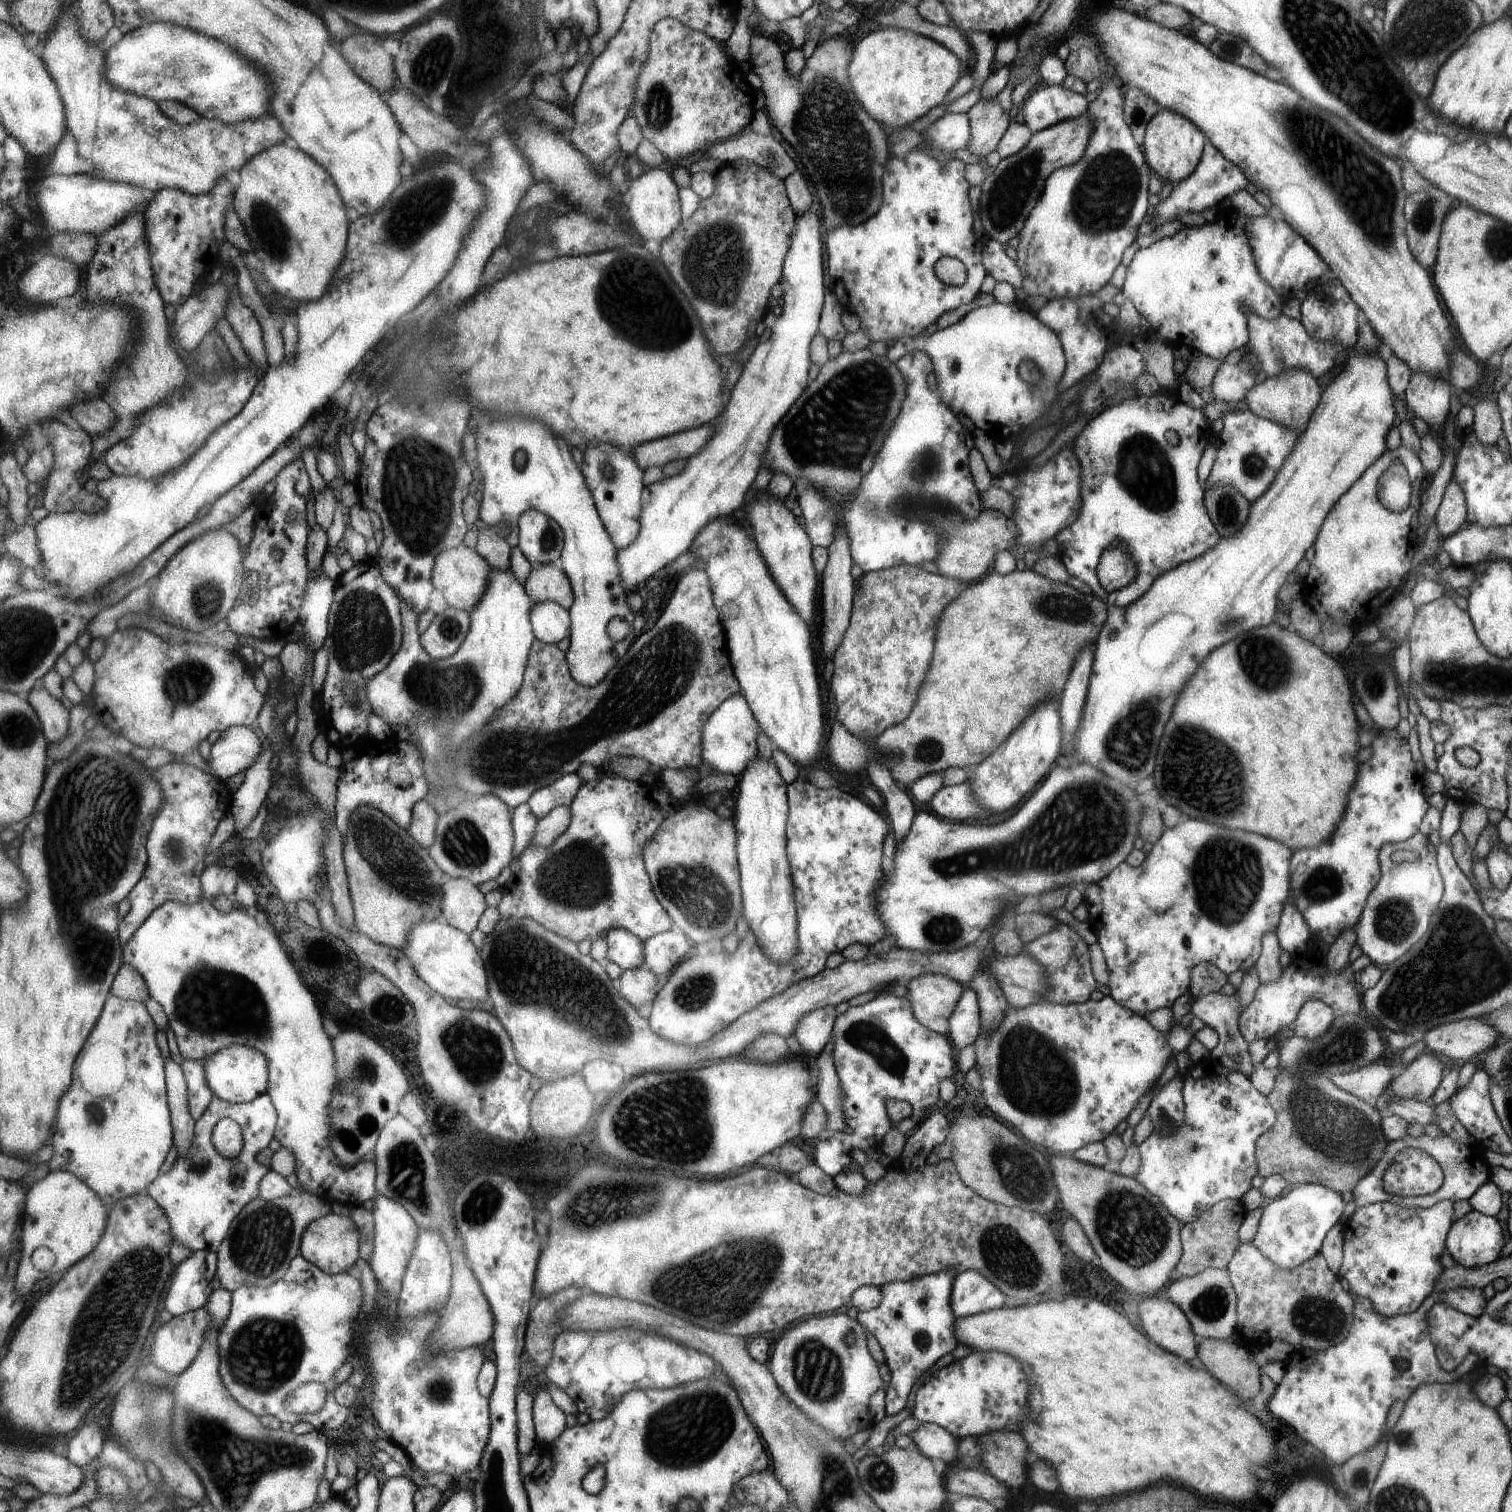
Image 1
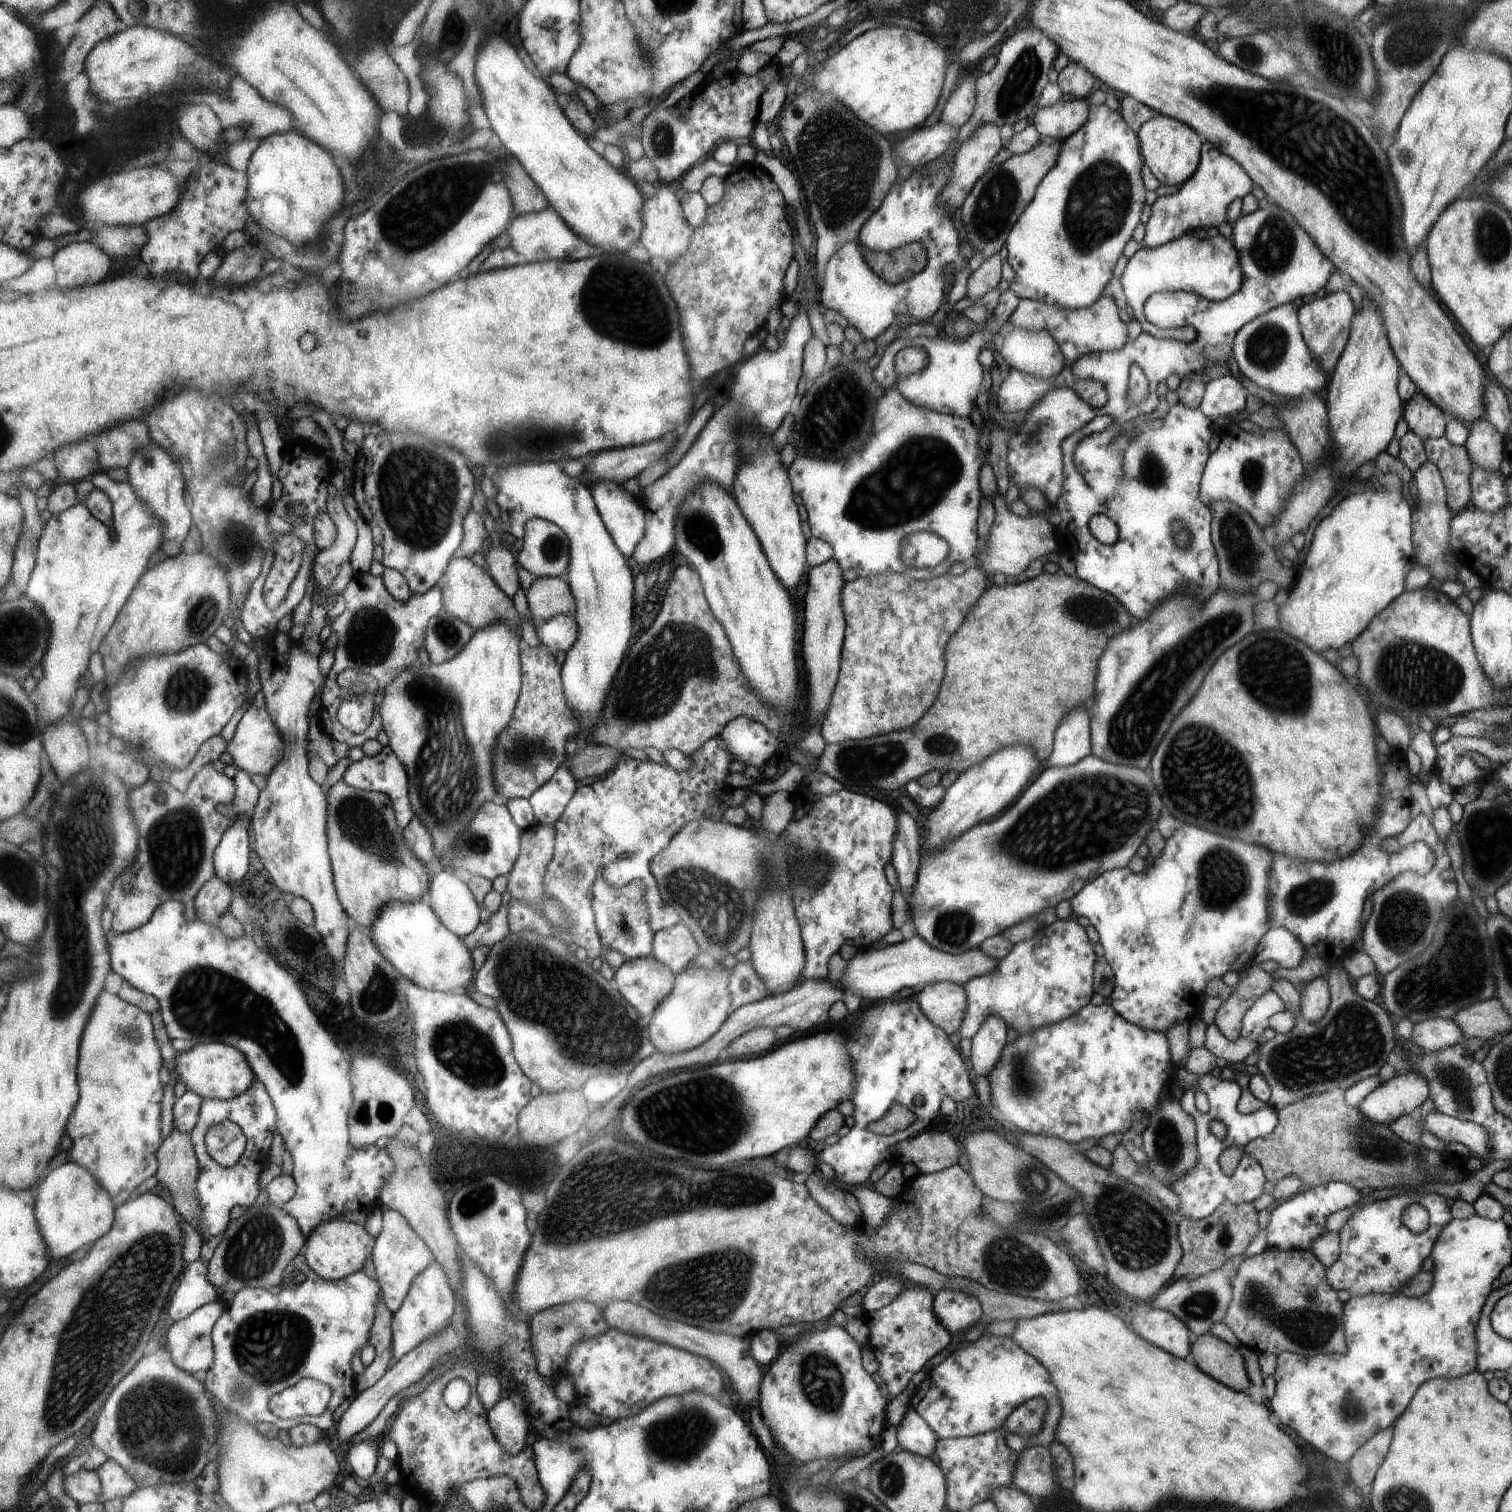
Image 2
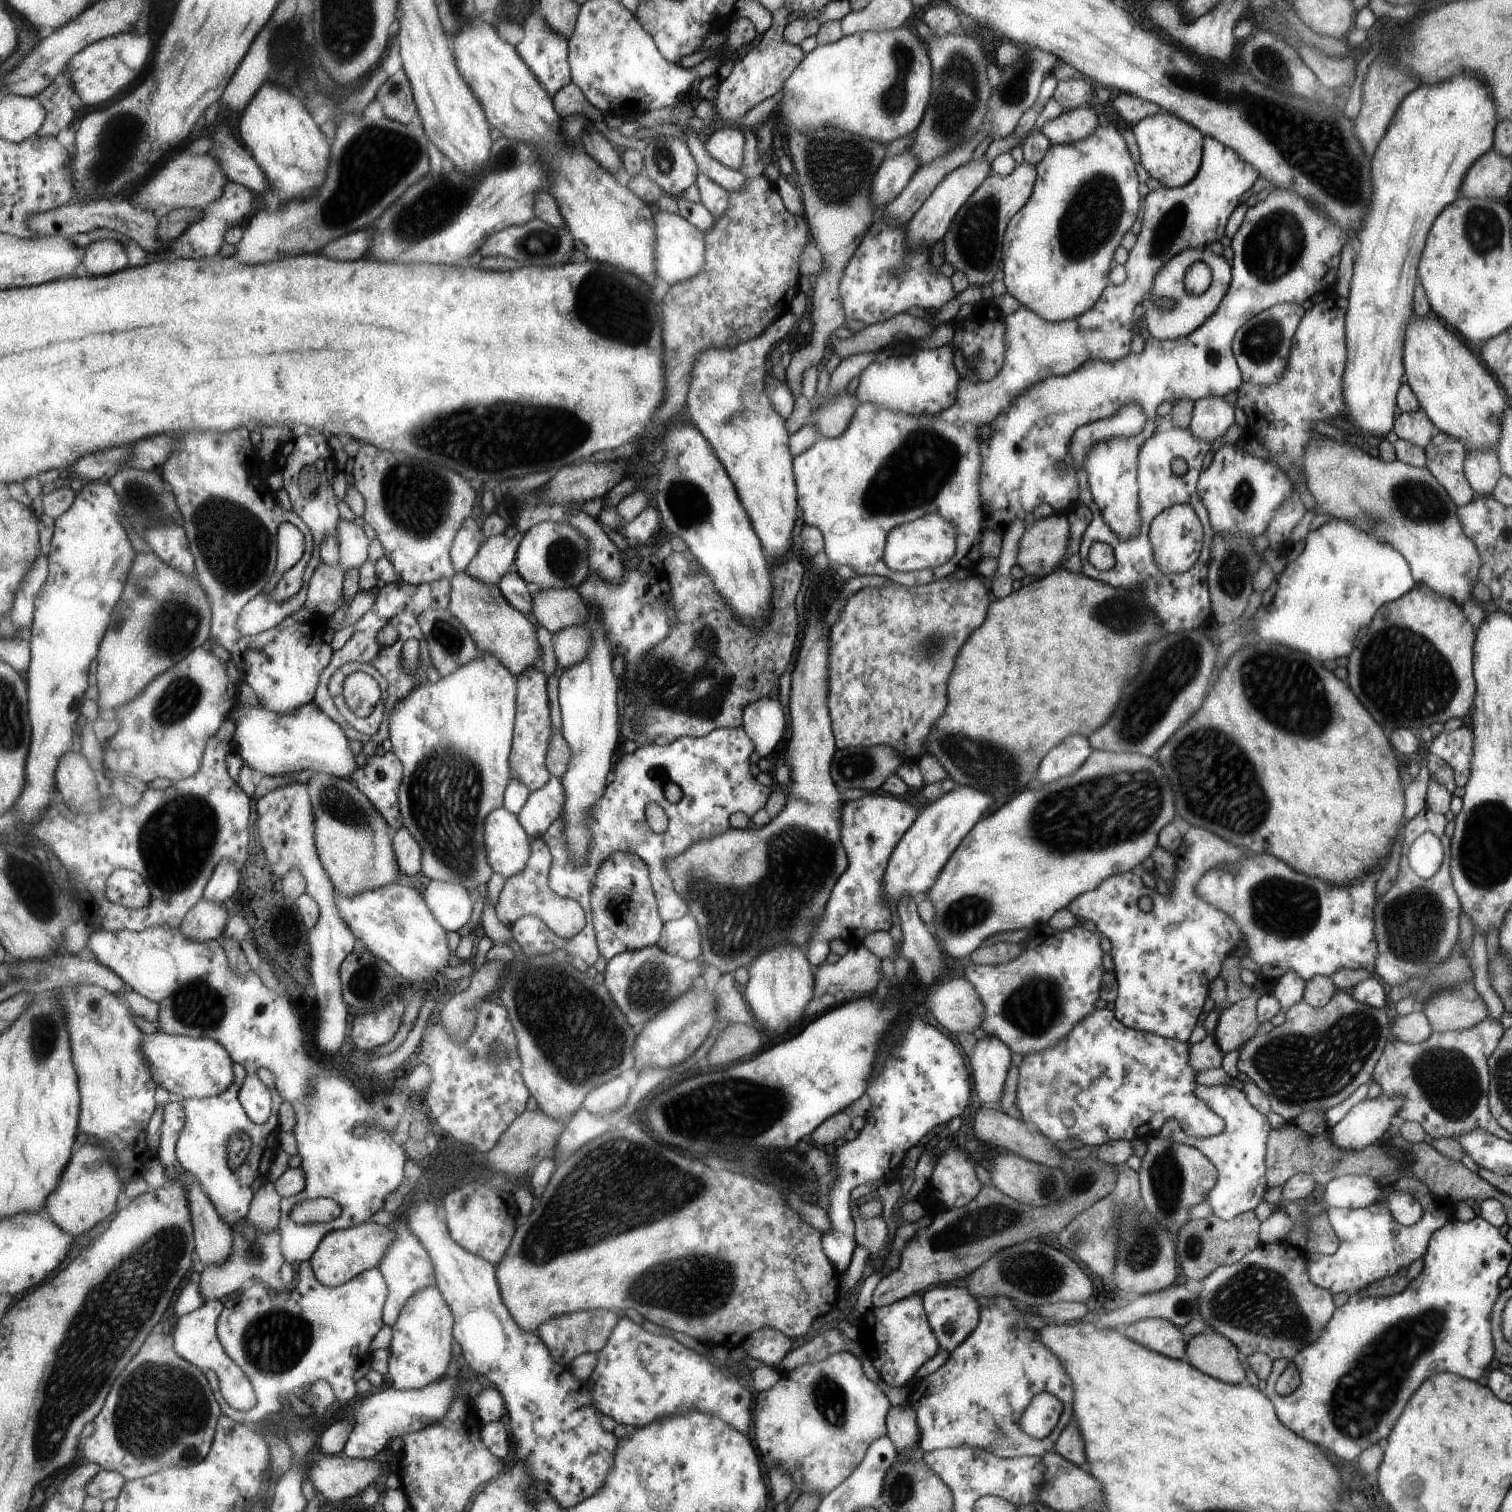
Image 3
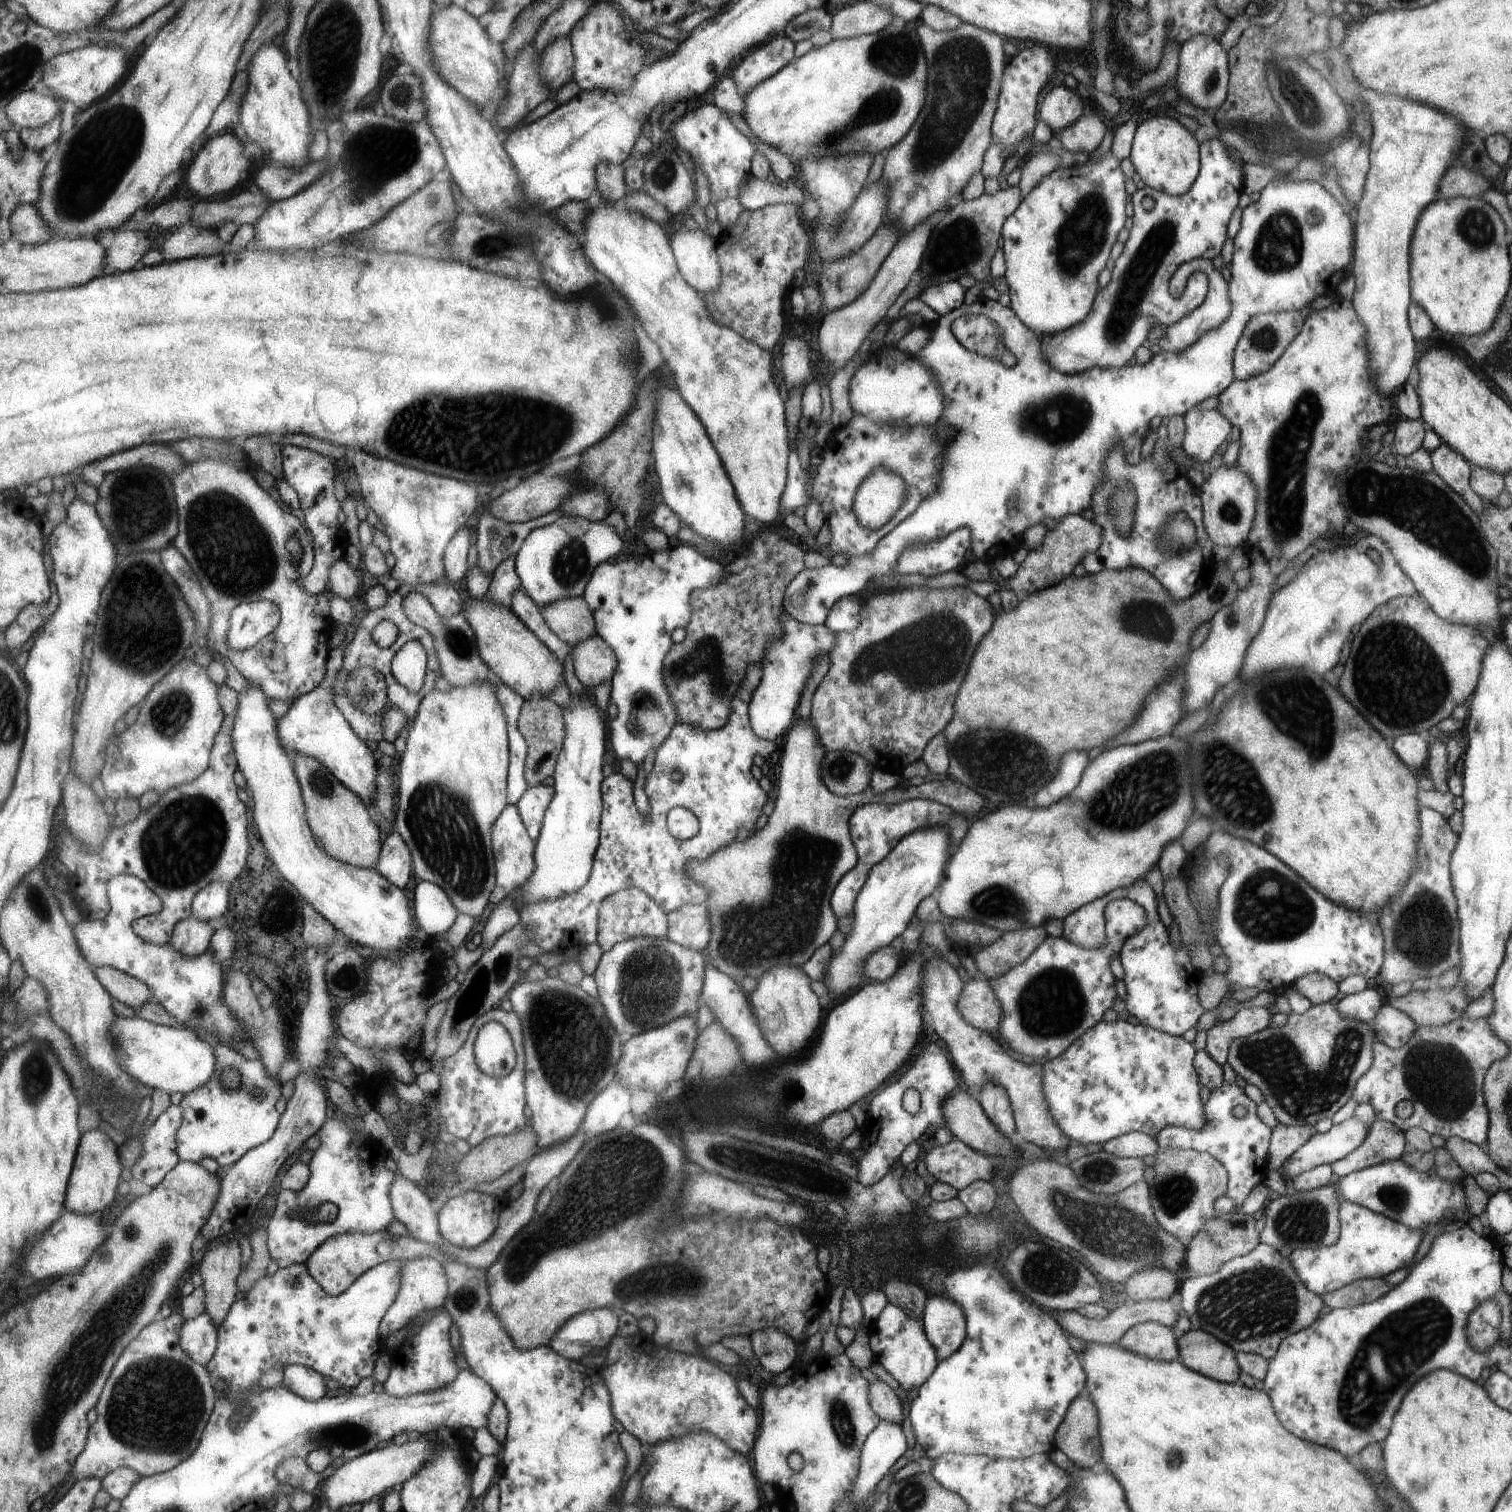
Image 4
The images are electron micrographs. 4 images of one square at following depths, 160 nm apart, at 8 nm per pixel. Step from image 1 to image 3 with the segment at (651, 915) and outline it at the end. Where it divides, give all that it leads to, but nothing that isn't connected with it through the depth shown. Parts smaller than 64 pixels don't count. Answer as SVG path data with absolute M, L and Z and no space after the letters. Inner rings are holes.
M739 726L715 729L704 737L673 738L668 745L643 744L634 753L625 753L616 765L613 781L607 785L604 796L592 810L590 829L593 842L586 864L579 865L572 860L564 842L566 821L562 816L543 836L553 853L550 887L560 897L575 899L583 905L586 910L585 928L567 940L555 934L543 919L525 915L510 928L514 940L525 954L529 957L557 954L569 958L572 955L578 962L593 967L602 952L598 945L592 892L596 888L600 867L613 853L635 853L648 864L665 923L689 913L690 904L674 887L673 879L665 871L666 863L684 853L692 843L725 833L730 828L728 818L733 812L743 812L750 819L759 808L763 808L763 802L772 792L749 774L749 754L753 745L752 739ZM649 802L655 802L665 810L669 818L666 831L655 833L649 828L645 818L645 806Z

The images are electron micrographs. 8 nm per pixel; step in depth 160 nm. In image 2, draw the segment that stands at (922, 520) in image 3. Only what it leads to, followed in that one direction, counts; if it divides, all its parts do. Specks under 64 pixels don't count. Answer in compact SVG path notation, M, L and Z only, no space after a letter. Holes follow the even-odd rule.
M915 531L900 542L900 558L905 566L933 568L948 556L950 546L933 531Z

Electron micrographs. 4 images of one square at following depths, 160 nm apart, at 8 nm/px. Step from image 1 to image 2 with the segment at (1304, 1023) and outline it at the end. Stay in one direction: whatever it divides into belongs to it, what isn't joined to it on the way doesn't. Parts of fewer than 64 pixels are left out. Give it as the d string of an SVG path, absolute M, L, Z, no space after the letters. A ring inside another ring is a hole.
M1317 975L1300 988L1300 1013L1309 1022L1318 1021L1330 1003L1329 981L1325 976Z

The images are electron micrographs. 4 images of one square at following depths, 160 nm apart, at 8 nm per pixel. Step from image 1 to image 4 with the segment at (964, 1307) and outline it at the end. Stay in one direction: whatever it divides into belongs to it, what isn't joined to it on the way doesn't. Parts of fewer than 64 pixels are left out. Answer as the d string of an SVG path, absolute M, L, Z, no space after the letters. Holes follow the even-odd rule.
M928 1294L921 1314L924 1333L942 1361L951 1357L964 1342L966 1335L964 1311L946 1295Z

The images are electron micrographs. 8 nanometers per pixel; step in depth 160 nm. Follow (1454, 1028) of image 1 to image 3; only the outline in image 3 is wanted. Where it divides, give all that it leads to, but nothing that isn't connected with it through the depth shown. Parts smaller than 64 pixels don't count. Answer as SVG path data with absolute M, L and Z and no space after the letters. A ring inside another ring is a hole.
M1417 1009L1397 1015L1390 1026L1390 1034L1402 1043L1420 1043L1431 1032L1427 1017Z

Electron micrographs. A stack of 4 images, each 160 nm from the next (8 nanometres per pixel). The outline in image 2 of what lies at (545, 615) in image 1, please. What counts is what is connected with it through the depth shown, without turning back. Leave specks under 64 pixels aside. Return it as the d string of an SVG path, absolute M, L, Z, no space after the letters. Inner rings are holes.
M560 614L541 622L537 636L541 644L547 645L554 653L568 653L576 644L580 630L578 622L572 616Z

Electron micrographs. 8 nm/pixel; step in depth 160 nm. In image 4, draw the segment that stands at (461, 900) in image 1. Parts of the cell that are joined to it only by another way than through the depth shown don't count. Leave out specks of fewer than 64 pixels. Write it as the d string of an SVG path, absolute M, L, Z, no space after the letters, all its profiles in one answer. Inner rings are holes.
M431 881L416 886L413 912L422 932L430 938L443 935L461 913L447 891Z

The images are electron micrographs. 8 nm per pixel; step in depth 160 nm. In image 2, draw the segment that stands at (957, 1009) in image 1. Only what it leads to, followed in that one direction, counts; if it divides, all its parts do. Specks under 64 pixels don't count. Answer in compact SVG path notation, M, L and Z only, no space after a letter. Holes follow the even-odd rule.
M1055 919L1051 924L1040 926L1031 938L1016 942L993 970L962 984L967 994L967 1006L956 1039L975 1036L990 1015L1002 1018L1014 1035L1033 1033L1071 1017L1089 1004L1094 994L1093 964L1095 954L1085 936L1084 922Z

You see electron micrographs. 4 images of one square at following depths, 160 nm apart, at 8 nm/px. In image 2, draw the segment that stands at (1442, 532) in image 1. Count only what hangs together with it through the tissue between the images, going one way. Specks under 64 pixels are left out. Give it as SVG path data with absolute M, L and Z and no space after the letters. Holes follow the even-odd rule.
M1443 435L1436 439L1423 439L1422 443L1427 461L1440 470L1440 477L1447 491L1447 505L1454 515L1469 506L1473 464L1469 462L1463 445L1450 443Z

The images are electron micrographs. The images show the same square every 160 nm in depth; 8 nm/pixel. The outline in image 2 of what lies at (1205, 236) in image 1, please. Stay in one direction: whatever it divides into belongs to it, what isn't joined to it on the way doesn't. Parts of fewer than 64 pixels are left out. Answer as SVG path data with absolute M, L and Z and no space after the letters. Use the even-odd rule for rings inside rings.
M1187 234L1155 249L1139 248L1128 259L1118 279L1126 306L1133 310L1133 318L1140 324L1143 333L1153 335L1156 339L1177 339L1188 343L1196 337L1195 331L1189 325L1161 329L1153 323L1146 322L1143 302L1152 293L1173 291L1195 293L1208 301L1220 301L1239 290L1241 281L1243 281L1243 271L1236 247L1232 245L1229 238L1224 238L1219 234L1213 238L1198 239L1194 234Z

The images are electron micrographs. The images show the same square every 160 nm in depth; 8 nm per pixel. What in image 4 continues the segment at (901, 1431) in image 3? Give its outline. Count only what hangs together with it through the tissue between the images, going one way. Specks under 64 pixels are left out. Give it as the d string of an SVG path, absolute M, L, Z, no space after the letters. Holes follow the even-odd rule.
M879 1379L869 1383L869 1402L881 1419L901 1424L903 1408L895 1392Z

